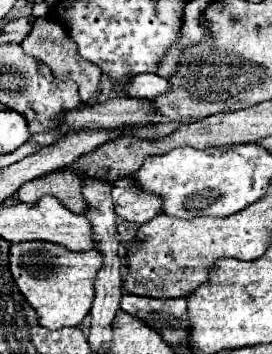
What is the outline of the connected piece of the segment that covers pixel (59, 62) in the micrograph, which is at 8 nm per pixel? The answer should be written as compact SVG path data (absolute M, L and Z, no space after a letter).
M42 16L42 18L36 18L34 22L34 28L32 32L21 42L21 46L26 54L33 56L37 60L44 62L49 66L54 74L58 78L70 78L78 84L80 88L80 98L82 102L88 102L94 94L96 94L96 88L98 88L98 82L100 82L100 68L96 68L96 64L80 58L78 50L76 50L76 44L74 40L70 38L70 34L56 22L52 22L48 16Z

